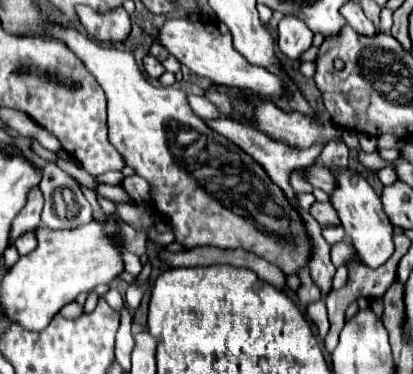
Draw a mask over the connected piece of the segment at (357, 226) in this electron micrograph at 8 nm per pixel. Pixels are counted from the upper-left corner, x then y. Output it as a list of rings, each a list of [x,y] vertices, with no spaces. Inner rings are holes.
[[[332,167],[332,173],[336,175],[338,187],[332,193],[330,201],[342,221],[342,227],[346,229],[346,235],[352,239],[358,251],[356,253],[358,259],[372,269],[384,265],[394,253],[394,229],[388,215],[384,213],[380,197],[374,193],[370,183],[360,173],[352,169],[340,169],[340,167]]]

